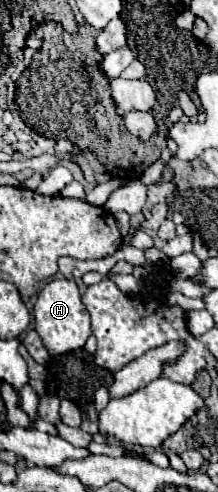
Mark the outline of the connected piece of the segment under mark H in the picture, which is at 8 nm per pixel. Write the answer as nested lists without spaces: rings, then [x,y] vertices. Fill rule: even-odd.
[[[58,278],[58,280],[48,282],[38,294],[38,302],[34,306],[34,318],[36,318],[36,332],[40,334],[46,350],[52,356],[82,348],[86,344],[88,336],[92,334],[90,314],[80,300],[80,292],[78,292],[78,286],[74,280]]]

